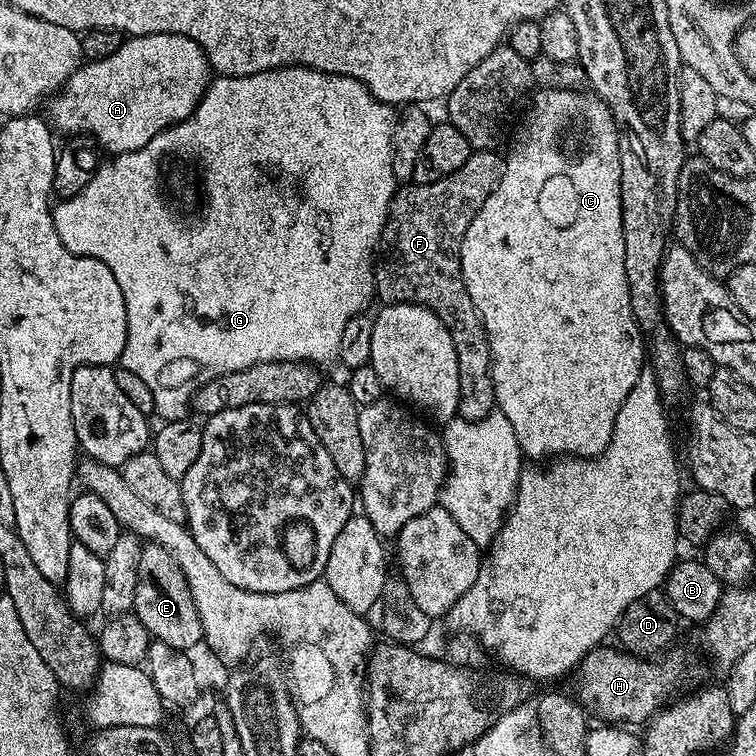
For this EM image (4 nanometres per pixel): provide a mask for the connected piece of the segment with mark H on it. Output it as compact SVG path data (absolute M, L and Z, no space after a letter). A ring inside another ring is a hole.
M608 647L592 648L587 652L576 665L574 677L576 676L577 697L575 696L575 699L585 709L597 704L601 714L612 719L609 721L643 725L651 720L666 702L671 701L677 695L675 692L692 676L687 662L680 656L665 655L663 657L665 660L661 664L655 664L652 661L655 659L634 656L631 652L621 650L619 647L616 647L617 649Z

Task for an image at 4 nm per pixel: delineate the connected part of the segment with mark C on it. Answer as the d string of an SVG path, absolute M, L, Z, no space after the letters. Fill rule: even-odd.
M544 88L540 93L537 91L531 97L532 109L528 112L528 117L524 120L524 125L516 132L516 141L512 144L508 156L503 157L504 173L498 182L496 189L490 194L490 198L486 198L486 202L482 202L482 206L478 210L478 214L474 214L474 218L470 222L470 226L466 230L466 234L462 238L462 246L460 247L460 269L462 270L462 278L466 282L466 290L470 294L470 298L476 307L476 313L479 314L480 320L484 323L484 329L488 335L488 345L492 351L492 377L494 378L494 394L496 395L496 405L498 411L506 414L506 418L510 418L510 426L514 426L514 434L520 443L521 453L525 457L533 456L533 461L540 462L544 452L556 452L561 457L566 456L583 456L585 458L595 458L600 456L606 450L606 446L612 437L612 431L616 428L616 419L618 418L618 410L622 410L622 406L626 402L626 398L630 394L630 390L634 390L634 382L638 382L640 373L646 368L646 336L640 330L640 323L636 321L636 315L632 309L632 295L628 289L628 275L626 274L626 238L624 237L624 227L622 226L622 198L620 197L620 183L622 182L622 166L620 165L620 154L622 151L622 136L618 131L618 120L614 115L608 103L600 99L599 96L591 91L575 92L572 88Z

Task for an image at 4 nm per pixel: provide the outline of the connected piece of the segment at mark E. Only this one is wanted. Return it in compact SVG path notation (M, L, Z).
M151 542L145 543L140 549L132 612L140 619L142 626L146 626L149 637L166 642L166 646L192 650L196 643L199 645L203 641L202 622L198 618L188 580L171 554Z

